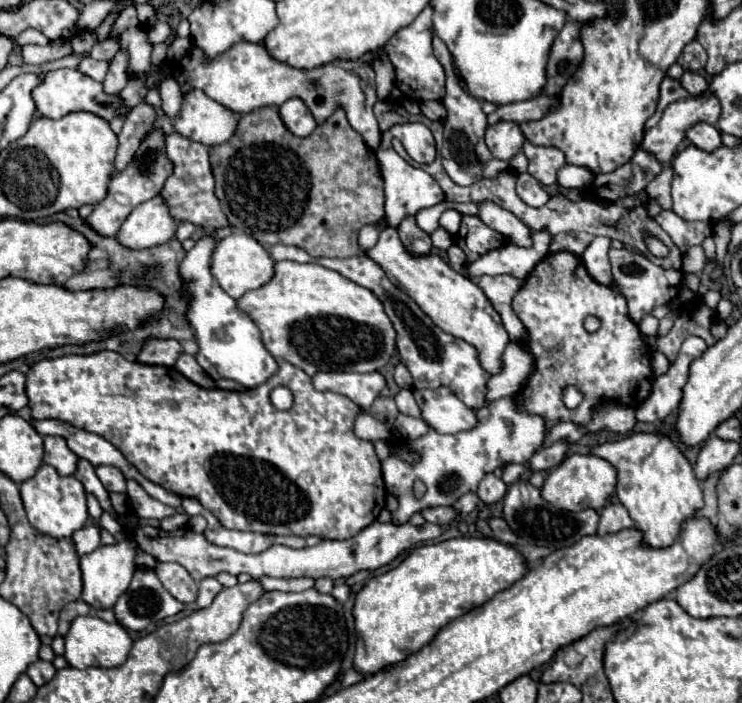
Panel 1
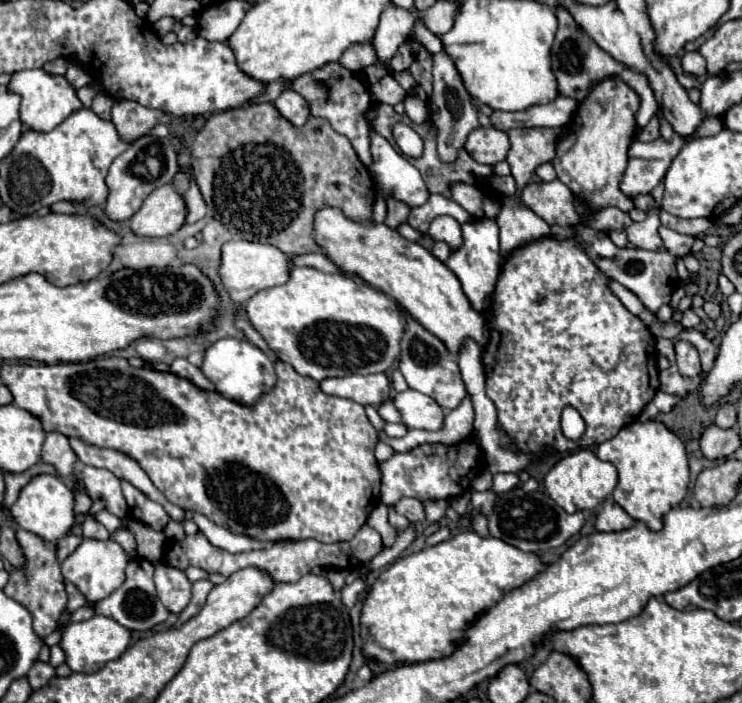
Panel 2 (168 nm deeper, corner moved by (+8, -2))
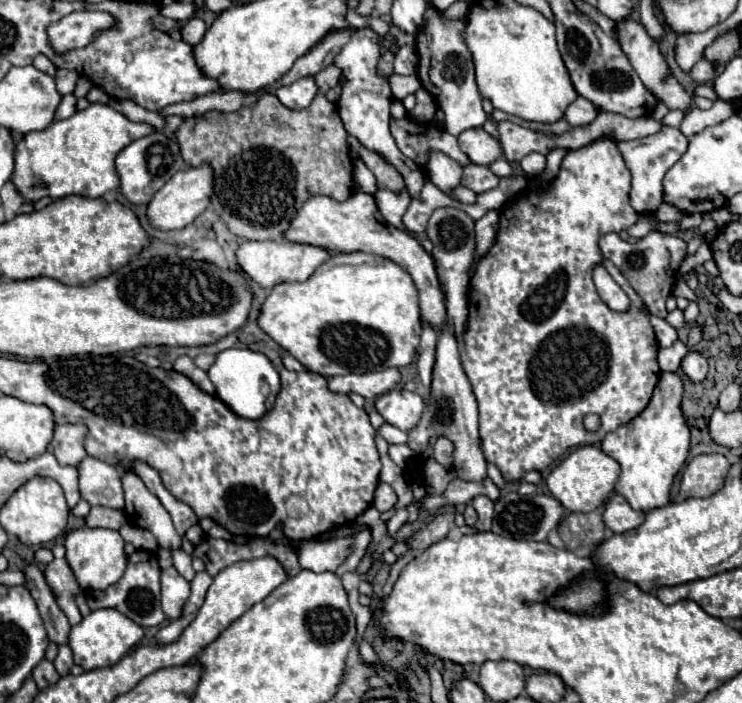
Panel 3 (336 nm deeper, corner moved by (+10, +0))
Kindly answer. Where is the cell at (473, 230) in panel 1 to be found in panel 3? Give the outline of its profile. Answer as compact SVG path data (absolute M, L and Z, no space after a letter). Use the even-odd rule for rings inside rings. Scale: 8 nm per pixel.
M488 211L488 215L476 221L476 259L488 251L492 239L496 239L496 211Z

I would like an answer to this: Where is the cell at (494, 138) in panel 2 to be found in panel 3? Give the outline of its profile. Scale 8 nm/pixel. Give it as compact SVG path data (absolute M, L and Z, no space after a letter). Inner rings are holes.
M482 127L468 129L468 131L460 133L458 143L460 143L460 149L476 165L490 165L492 161L502 157L500 143L494 137L490 137Z

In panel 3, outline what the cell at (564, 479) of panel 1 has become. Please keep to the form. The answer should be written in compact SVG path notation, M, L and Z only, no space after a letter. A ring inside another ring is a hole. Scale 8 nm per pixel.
M584 445L572 451L566 459L560 461L548 475L546 483L550 493L568 509L568 511L594 511L600 507L612 493L616 479L620 477L620 465L616 459L606 455L596 445Z

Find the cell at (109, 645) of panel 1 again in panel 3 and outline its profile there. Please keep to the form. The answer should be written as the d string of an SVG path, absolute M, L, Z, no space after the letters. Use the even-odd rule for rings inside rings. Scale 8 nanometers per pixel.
M98 609L84 617L78 625L70 631L70 649L74 653L74 663L80 665L84 671L112 667L116 665L128 651L132 651L144 637L144 629L122 615L116 609Z

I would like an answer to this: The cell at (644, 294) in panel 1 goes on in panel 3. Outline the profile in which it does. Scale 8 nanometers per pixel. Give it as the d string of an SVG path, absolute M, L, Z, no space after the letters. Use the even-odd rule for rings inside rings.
M652 231L638 241L624 241L618 233L608 233L600 239L600 249L604 253L604 259L612 261L634 287L634 291L644 299L650 313L656 317L666 317L666 297L672 295L676 283L676 269L686 257L686 243L676 235L666 235L660 231Z

